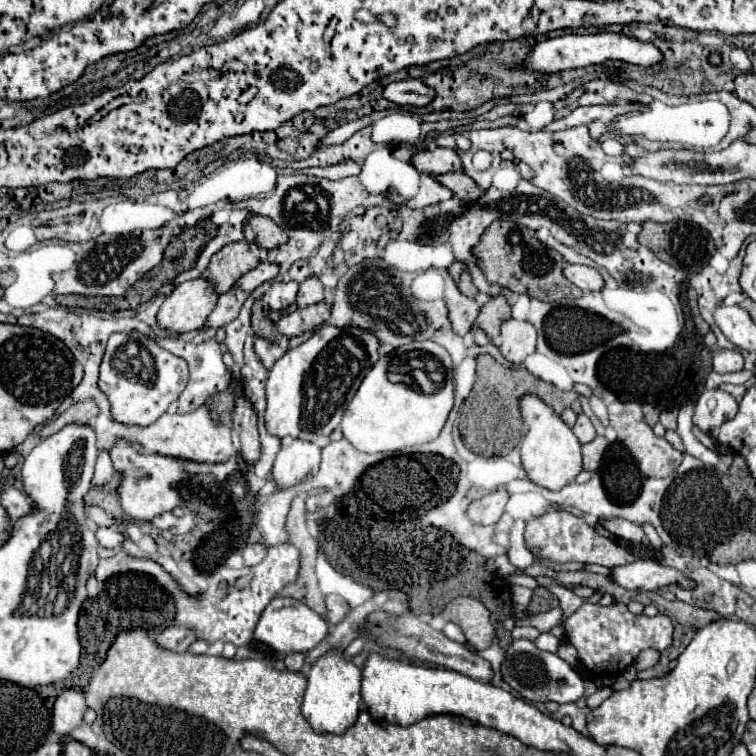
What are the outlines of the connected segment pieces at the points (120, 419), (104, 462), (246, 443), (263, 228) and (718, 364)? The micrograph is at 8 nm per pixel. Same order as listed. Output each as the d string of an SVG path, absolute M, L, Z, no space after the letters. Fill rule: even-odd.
M115 333L109 337L99 371L99 389L109 399L113 421L123 425L147 427L149 423L157 421L167 411L167 407L181 395L187 381L189 371L185 359L161 349L153 339L141 333ZM129 343L135 343L139 347L137 355L127 353Z
M101 453L99 459L97 459L97 465L95 465L95 475L93 475L93 487L101 487L105 483L109 483L113 477L113 465L111 465L111 459L109 459L109 453Z
M235 397L235 411L233 411L235 431L241 441L241 455L247 461L255 461L259 457L259 433L257 433L257 415L251 403L243 397Z
M255 215L251 219L251 223L245 227L245 241L257 243L261 249L271 251L271 249L287 243L287 235L269 217Z
M717 351L713 353L713 371L717 373L733 373L743 369L743 357L739 351Z

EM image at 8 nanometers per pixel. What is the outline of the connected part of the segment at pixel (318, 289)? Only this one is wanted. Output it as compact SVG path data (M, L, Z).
M313 275L301 283L299 293L297 293L297 307L307 307L313 303L321 303L321 301L323 301L323 285Z

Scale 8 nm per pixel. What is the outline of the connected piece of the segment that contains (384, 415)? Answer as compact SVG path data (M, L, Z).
M421 341L417 343L417 349L427 349L427 355L437 359L441 363L445 381L437 385L437 391L431 395L421 393L419 389L413 389L405 383L391 383L387 369L391 363L391 355L383 355L371 371L365 375L359 391L355 393L353 401L345 409L345 415L341 419L341 429L345 439L363 453L384 453L388 457L393 455L410 455L413 445L413 455L417 455L418 448L421 453L421 444L429 444L441 433L447 415L453 407L453 381L451 381L451 361L447 351L433 343L433 341Z

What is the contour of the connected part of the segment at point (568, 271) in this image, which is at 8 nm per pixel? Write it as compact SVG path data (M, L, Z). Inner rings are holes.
M567 265L563 275L579 289L583 291L601 291L603 289L603 277L593 269L585 265Z

